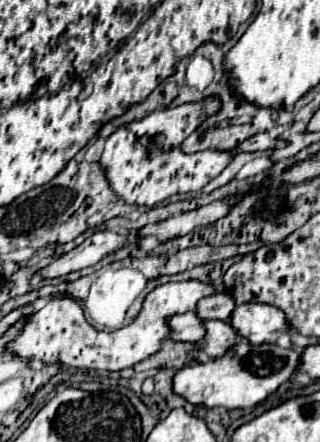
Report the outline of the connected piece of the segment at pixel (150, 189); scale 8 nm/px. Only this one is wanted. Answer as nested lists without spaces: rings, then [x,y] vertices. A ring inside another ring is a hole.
[[[210,94],[198,102],[188,102],[176,108],[156,110],[148,118],[126,124],[118,132],[114,132],[106,140],[106,148],[100,158],[100,162],[104,164],[108,172],[108,182],[112,184],[114,192],[128,204],[142,204],[142,206],[152,208],[172,194],[204,188],[240,152],[272,150],[272,148],[284,148],[288,144],[288,140],[284,138],[272,138],[268,132],[260,132],[260,134],[246,138],[242,144],[232,148],[232,152],[230,150],[206,150],[206,152],[196,152],[196,154],[184,154],[180,150],[182,138],[190,136],[206,118],[220,112],[220,106],[222,102],[218,100],[218,96]]]

